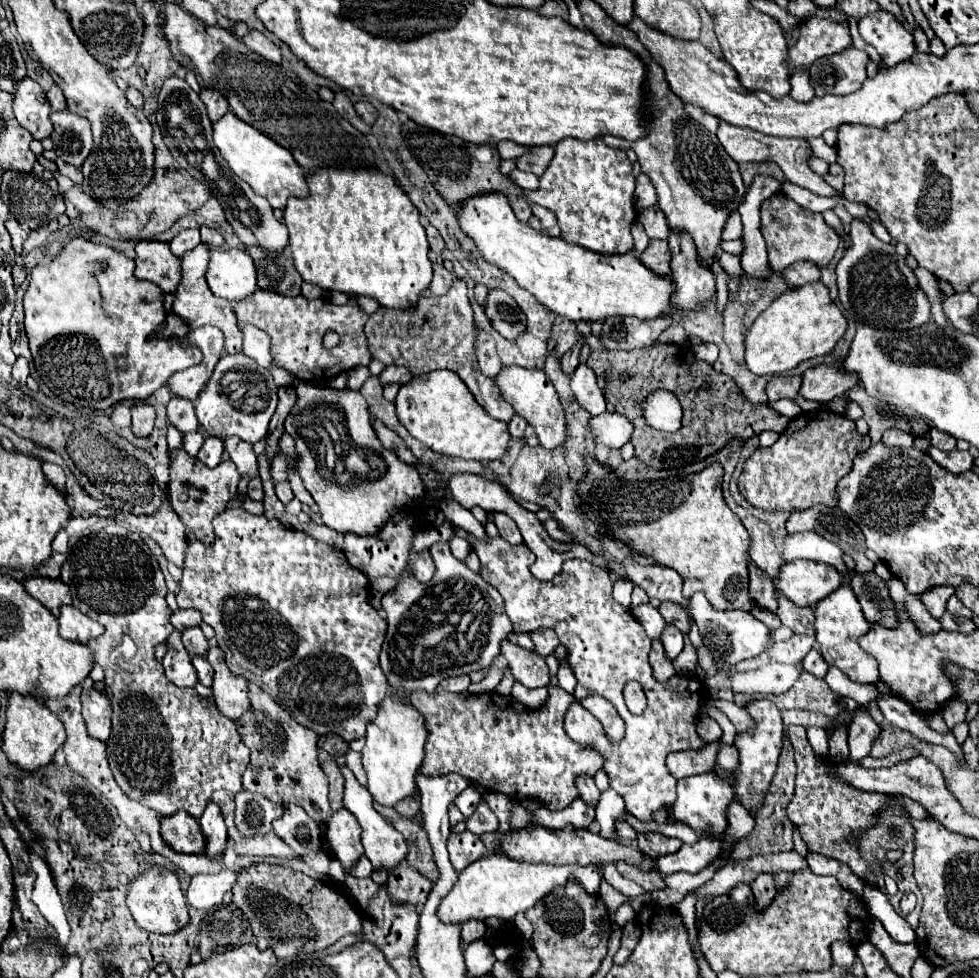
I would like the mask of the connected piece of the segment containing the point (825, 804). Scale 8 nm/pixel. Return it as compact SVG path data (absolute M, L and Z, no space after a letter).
M789 726L787 736L795 748L795 764L797 764L797 778L795 778L795 796L791 798L791 804L787 806L787 818L799 826L799 832L803 840L807 842L807 848L825 856L831 856L839 862L849 864L849 868L869 884L875 884L875 876L869 872L869 866L861 856L857 854L857 846L853 840L845 840L851 832L863 830L875 822L877 810L887 802L885 794L875 792L863 792L849 784L843 784L841 780L829 776L829 760L815 758L811 752L811 746L805 736L803 726Z

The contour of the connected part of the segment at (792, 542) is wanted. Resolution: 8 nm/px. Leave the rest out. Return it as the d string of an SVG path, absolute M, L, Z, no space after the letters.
M803 532L803 534L789 536L783 560L785 562L815 560L815 562L823 562L823 564L837 568L843 576L847 576L847 572L849 572L845 562L843 562L841 548L837 548L835 544L831 544L829 540L825 540L817 532Z

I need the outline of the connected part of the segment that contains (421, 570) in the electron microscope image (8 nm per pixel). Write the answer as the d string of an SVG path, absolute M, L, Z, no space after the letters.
M427 550L421 552L419 558L413 562L411 572L413 572L413 576L415 576L417 580L421 580L421 582L427 582L427 580L435 574L435 564L433 564L433 560L431 560L431 556L429 556Z

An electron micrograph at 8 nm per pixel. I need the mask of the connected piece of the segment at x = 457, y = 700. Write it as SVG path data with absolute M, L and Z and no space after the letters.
M559 686L549 688L549 696L539 710L525 708L513 696L499 696L497 692L483 692L483 694L451 694L443 688L431 696L427 692L413 692L411 704L423 714L427 724L427 748L425 748L425 762L421 772L427 776L441 776L447 772L457 772L467 780L481 784L489 792L503 792L513 800L523 800L527 796L535 796L551 810L561 810L579 798L575 788L575 776L593 776L603 766L603 758L585 746L579 746L569 740L563 730L563 718L567 708L575 702L573 694L567 694Z

